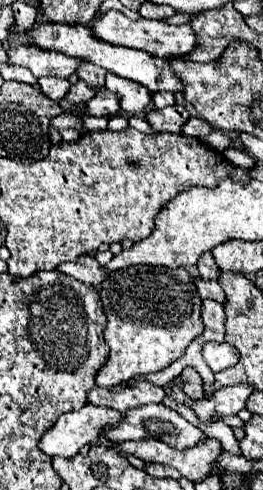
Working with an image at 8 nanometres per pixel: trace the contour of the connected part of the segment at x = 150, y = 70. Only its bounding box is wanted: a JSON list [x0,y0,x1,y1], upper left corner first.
[28,21,182,93]

